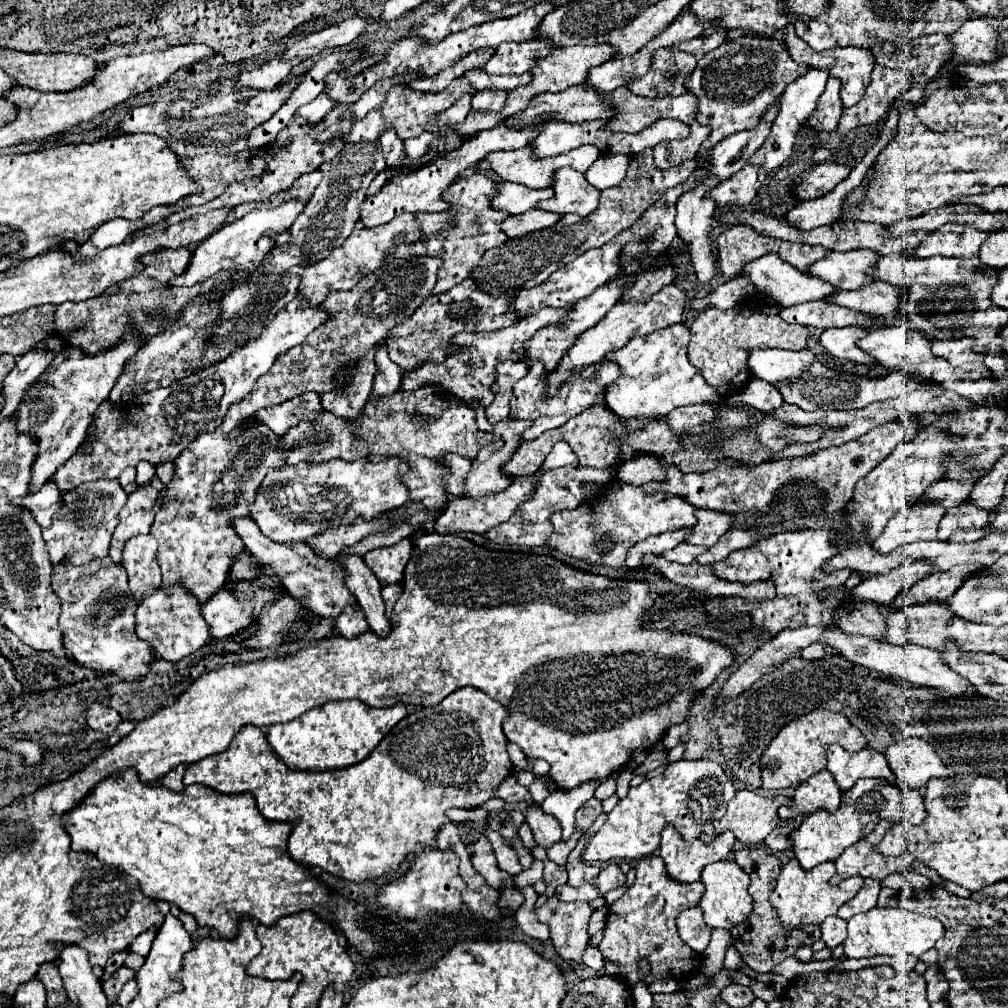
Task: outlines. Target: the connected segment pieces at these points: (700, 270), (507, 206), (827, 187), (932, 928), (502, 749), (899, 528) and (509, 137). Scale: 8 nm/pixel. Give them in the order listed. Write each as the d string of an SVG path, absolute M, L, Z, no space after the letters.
M708 177L704 179L704 183L700 183L696 189L684 193L678 203L676 203L676 229L678 229L678 235L682 237L682 241L688 245L688 251L690 251L690 257L692 257L692 265L694 265L694 271L696 271L696 277L698 281L706 283L714 277L716 273L716 261L714 261L714 255L712 255L712 247L710 247L710 229L712 229L712 213L714 213L714 203L710 199L706 199L704 195L714 187L718 185L719 181L715 177Z
M502 183L500 185L500 195L492 201L494 209L504 209L510 215L520 215L532 207L536 207L536 203L546 201L554 197L554 189L546 187L546 189L526 189L524 185L514 185L514 183Z
M820 163L812 165L808 171L800 175L800 183L796 187L796 197L800 201L804 199L816 199L832 191L840 181L844 181L850 175L852 167L844 163Z
M874 907L866 913L856 913L848 919L848 937L842 943L844 955L852 959L874 957L874 955L916 955L932 949L934 943L942 937L944 927L934 917L922 917L902 907Z
M462 687L450 693L438 705L422 707L420 711L404 717L364 761L332 771L288 769L266 741L264 731L256 725L244 725L226 751L188 765L184 785L200 783L220 793L248 791L254 795L256 805L266 819L292 825L288 853L296 863L316 865L346 881L376 879L384 873L396 871L402 859L416 851L418 843L424 849L430 847L438 827L448 821L444 815L446 809L470 809L494 797L494 789L504 777L510 775L512 767L506 753L506 737L502 733L504 715L506 709L502 709L502 705L490 699L484 691Z
M924 503L914 509L896 513L882 535L874 541L874 549L880 553L890 553L904 543L912 543L918 539L936 539L938 523L944 517L946 509L942 505Z
M544 117L538 123L532 125L524 125L524 127L508 127L506 123L496 125L490 131L482 131L476 133L474 137L466 139L462 143L460 149L454 149L442 157L436 157L434 161L430 161L426 167L420 167L418 171L402 171L402 175L392 177L392 181L388 181L376 195L366 197L366 201L362 203L360 209L360 219L364 221L364 227L376 227L376 225L384 225L388 221L392 221L394 217L398 217L400 213L414 213L414 211L426 211L426 213L436 213L436 211L446 211L450 209L450 205L446 205L446 201L442 201L442 193L446 191L446 185L452 185L456 179L460 179L460 173L474 167L478 161L482 161L486 155L494 153L494 151L508 151L508 149L520 149L526 143L532 143L534 137L542 131L542 127L546 123L550 123L552 117Z

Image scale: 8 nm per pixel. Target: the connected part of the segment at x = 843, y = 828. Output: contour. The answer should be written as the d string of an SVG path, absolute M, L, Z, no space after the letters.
M860 779L850 791L842 793L842 803L838 811L830 813L826 809L818 809L810 813L800 827L792 831L792 841L794 841L794 853L796 859L804 869L812 869L818 863L824 861L836 861L840 853L850 847L852 843L860 841L866 837L880 819L886 821L910 821L920 825L926 819L926 809L924 809L924 799L918 789L904 791L896 783L884 781L880 787L878 779Z

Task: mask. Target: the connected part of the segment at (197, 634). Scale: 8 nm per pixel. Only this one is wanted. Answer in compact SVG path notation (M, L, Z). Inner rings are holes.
M170 585L170 589L158 589L144 599L136 609L136 635L150 643L154 655L166 661L180 661L196 649L208 643L210 627L202 621L202 605L182 589L182 585Z

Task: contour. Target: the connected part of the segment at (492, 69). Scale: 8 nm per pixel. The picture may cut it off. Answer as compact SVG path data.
M530 39L522 43L502 43L494 57L480 67L486 73L498 73L498 75L522 75L524 71L530 71L540 59L548 57L556 49L554 41L550 39Z

